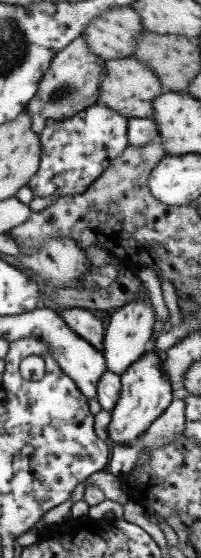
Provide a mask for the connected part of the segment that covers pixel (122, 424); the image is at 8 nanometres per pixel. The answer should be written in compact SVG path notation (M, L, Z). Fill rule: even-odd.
M146 350L136 362L133 362L122 374L119 375L120 392L118 400L115 402L114 407L110 409L110 421L107 426L108 440L112 443L110 446L127 446L133 444L147 428L156 420L162 411L170 404L173 399L171 395L170 380L166 376L166 372L162 370L162 357L156 355L150 350Z

